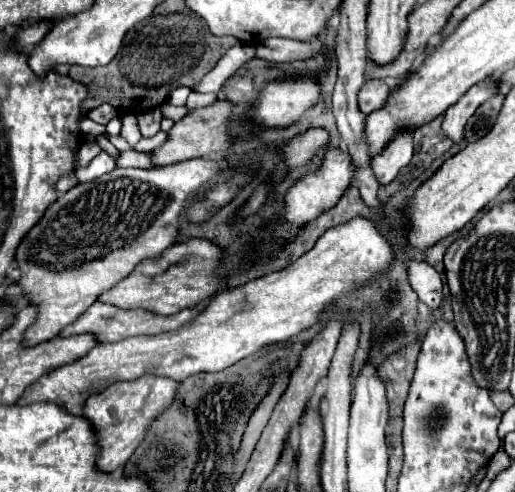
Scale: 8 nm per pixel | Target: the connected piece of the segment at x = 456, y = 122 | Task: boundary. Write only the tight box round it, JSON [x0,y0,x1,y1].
[442,81,496,145]

